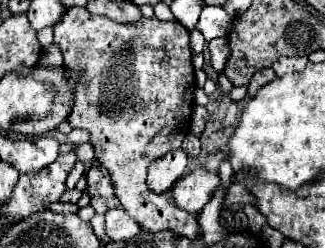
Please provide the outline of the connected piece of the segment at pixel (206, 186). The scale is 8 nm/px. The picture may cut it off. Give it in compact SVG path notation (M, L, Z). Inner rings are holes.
M196 168L190 174L182 176L168 192L176 206L190 214L198 214L204 204L212 198L216 188L220 186L220 178L216 172L208 172L204 168Z

